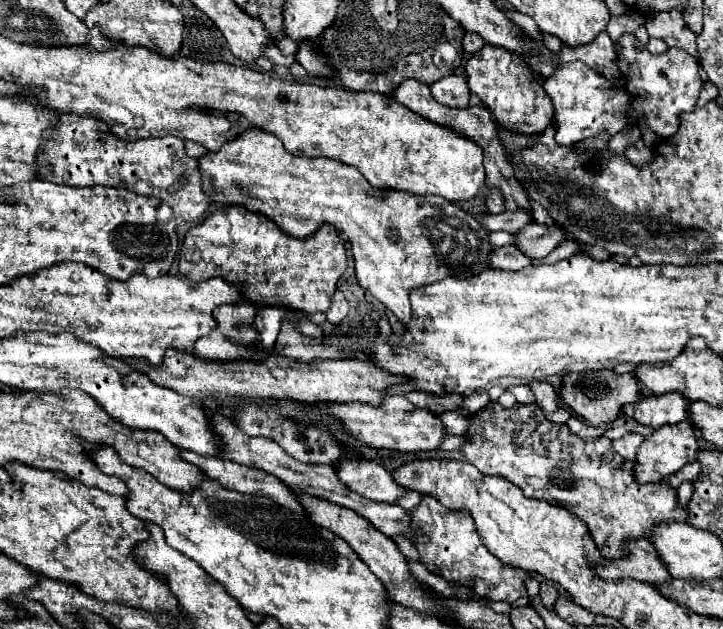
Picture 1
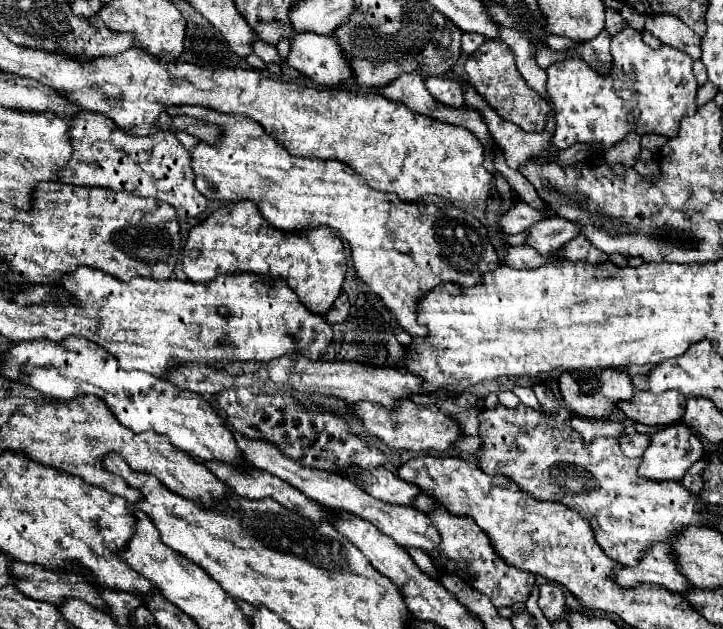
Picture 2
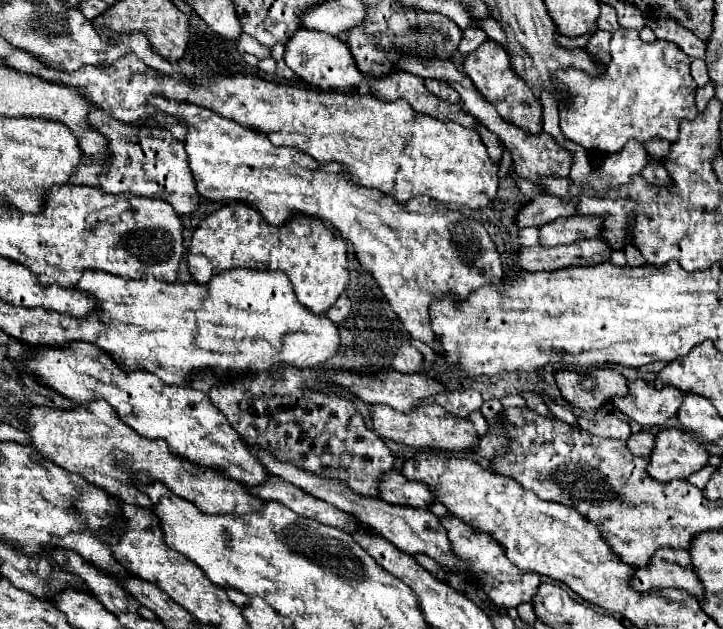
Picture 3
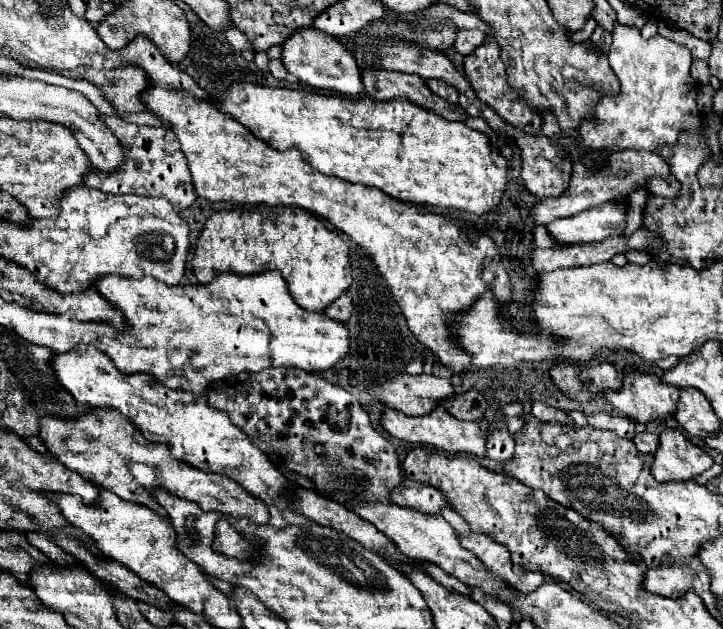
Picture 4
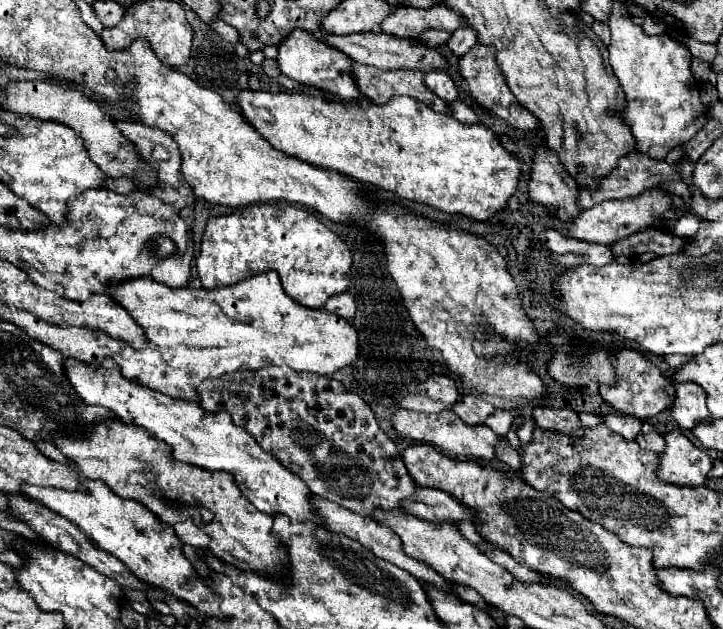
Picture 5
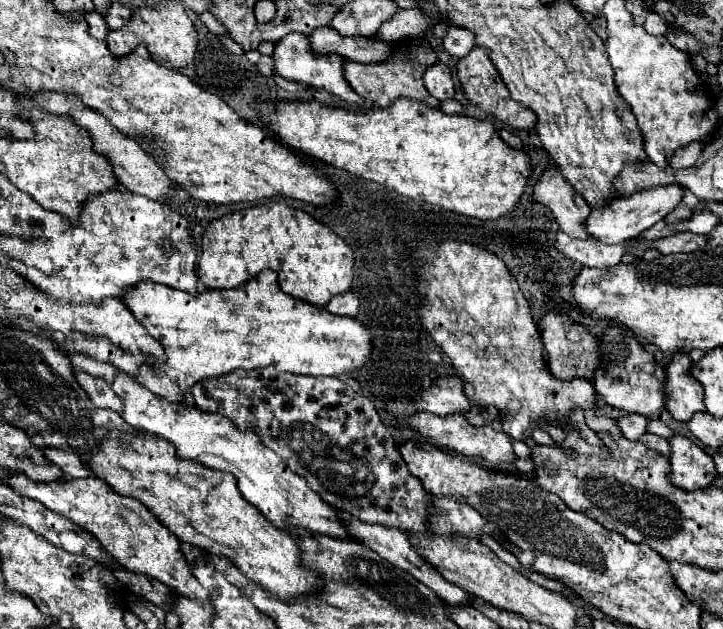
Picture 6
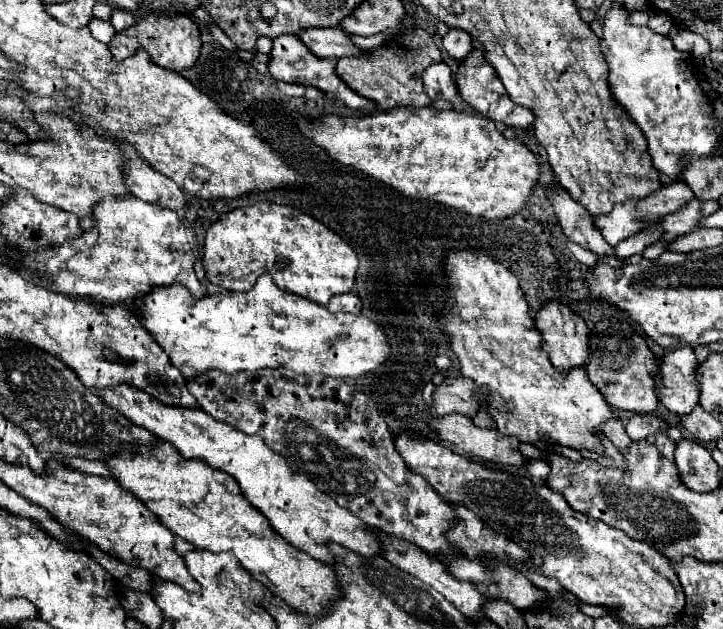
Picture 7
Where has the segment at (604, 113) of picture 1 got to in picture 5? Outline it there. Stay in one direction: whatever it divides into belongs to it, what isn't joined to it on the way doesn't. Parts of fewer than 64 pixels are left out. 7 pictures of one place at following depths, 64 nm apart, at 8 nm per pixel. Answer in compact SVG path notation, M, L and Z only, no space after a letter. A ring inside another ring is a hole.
M620 2L612 6L608 27L612 32L607 47L610 66L626 92L626 112L622 112L622 120L628 124L638 152L648 152L654 160L664 160L672 148L688 142L706 124L706 108L700 102L700 92L690 72L692 56L688 48L666 34L646 36L640 26L624 16Z

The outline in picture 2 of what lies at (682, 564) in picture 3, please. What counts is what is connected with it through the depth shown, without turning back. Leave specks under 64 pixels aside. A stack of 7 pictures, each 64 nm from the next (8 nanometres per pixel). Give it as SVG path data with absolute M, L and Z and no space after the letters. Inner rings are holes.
M652 544L646 548L642 560L636 566L622 566L614 570L612 580L628 588L638 584L658 584L670 592L682 592L684 588L690 588L684 576L680 576L668 544Z

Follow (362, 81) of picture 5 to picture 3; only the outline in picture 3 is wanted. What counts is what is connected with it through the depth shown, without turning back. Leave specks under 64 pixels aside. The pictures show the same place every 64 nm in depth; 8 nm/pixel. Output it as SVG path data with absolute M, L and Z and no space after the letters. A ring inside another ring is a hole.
M400 70L392 76L384 76L384 80L370 80L370 92L386 102L404 98L412 106L412 110L420 114L428 114L446 122L456 122L466 128L476 128L476 118L470 112L466 112L460 104L436 100L436 96L426 90L424 80L420 76Z

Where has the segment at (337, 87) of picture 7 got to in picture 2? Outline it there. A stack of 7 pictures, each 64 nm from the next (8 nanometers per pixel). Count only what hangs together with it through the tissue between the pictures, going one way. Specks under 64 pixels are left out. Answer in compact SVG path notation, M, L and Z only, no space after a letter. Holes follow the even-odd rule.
M310 32L296 34L286 62L314 82L324 84L328 88L352 78L352 72L340 52L338 42L330 36Z

